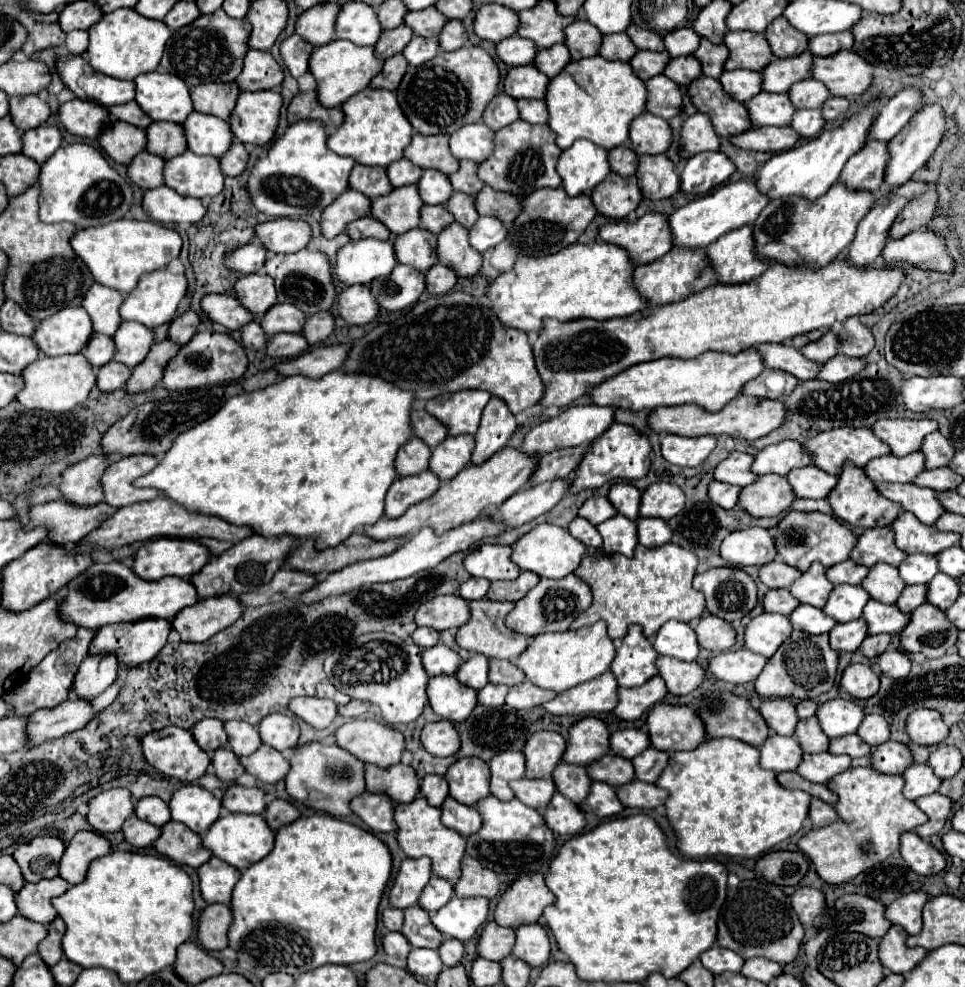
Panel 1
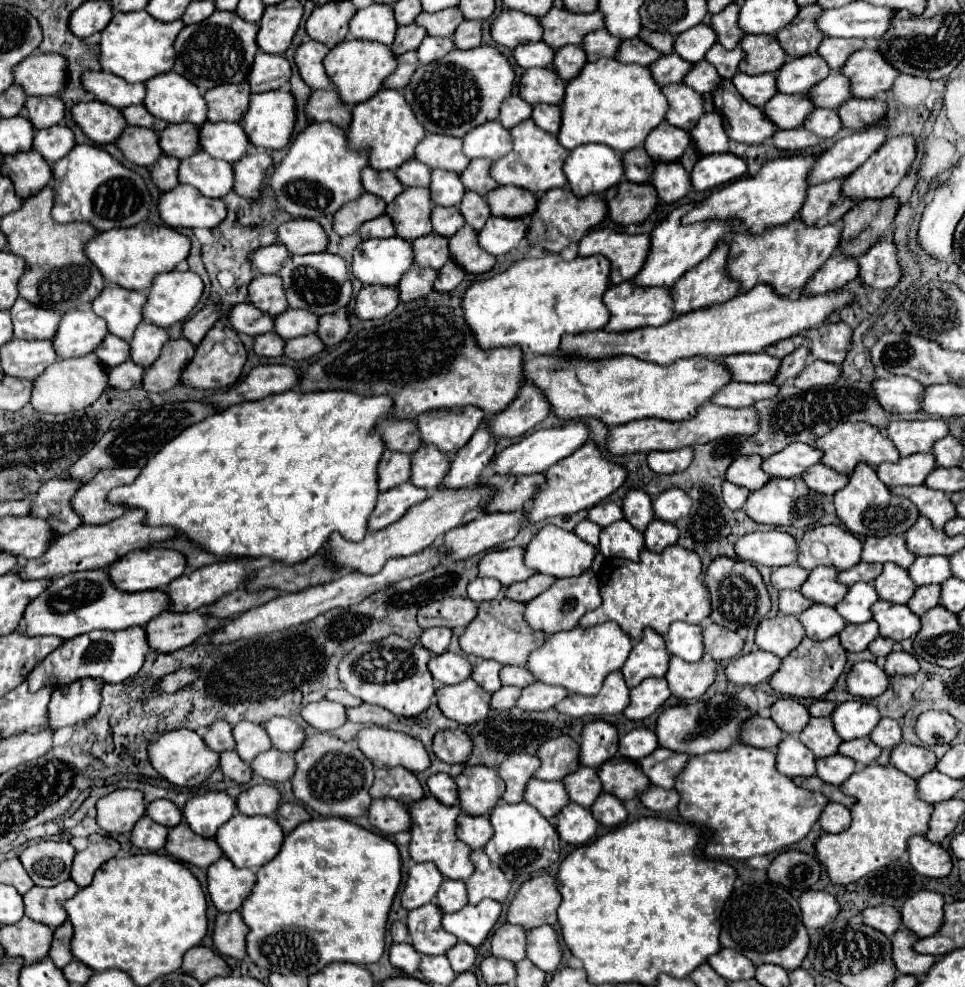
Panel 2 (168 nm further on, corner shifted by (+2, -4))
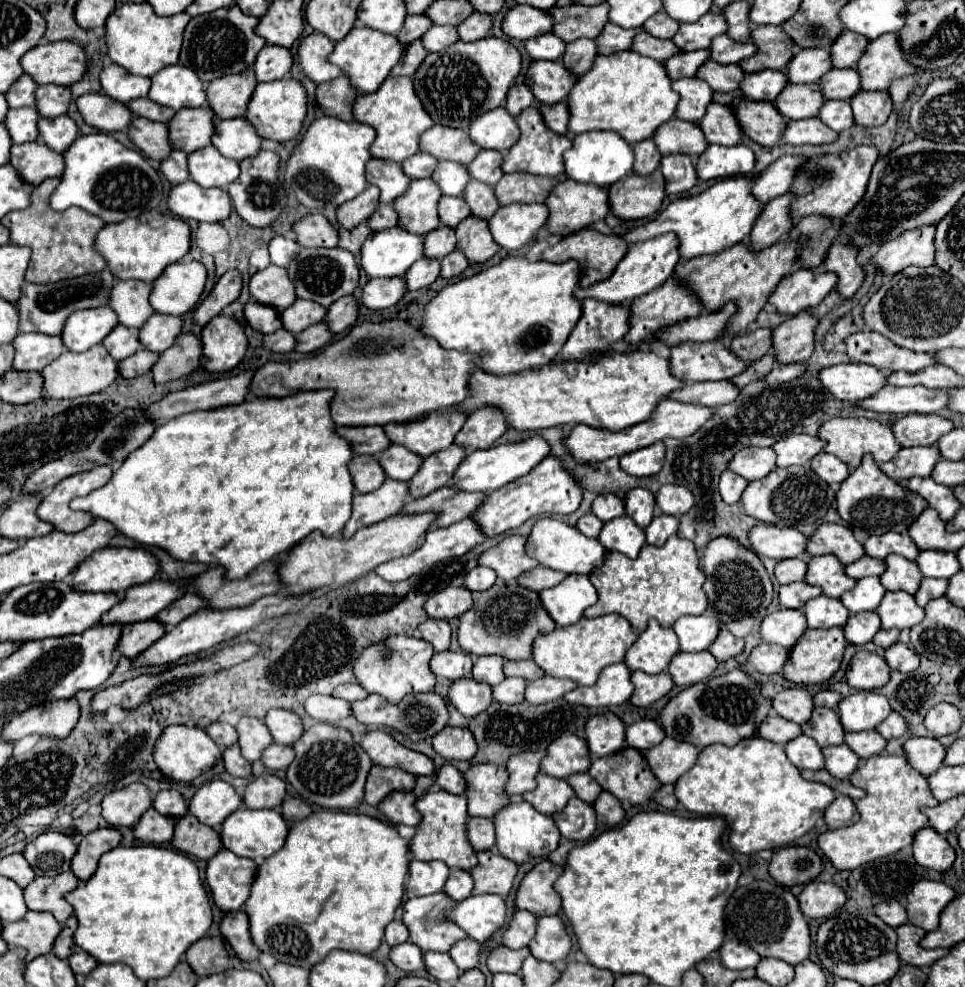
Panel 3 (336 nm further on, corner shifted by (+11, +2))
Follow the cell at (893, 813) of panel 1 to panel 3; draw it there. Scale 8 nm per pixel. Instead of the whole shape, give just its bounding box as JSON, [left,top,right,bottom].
[819,756,939,870]

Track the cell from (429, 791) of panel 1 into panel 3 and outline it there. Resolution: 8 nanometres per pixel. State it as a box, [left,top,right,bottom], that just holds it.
[435,764,465,794]

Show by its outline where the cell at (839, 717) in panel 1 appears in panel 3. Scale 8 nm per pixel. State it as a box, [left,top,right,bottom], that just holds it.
[839,692,891,732]

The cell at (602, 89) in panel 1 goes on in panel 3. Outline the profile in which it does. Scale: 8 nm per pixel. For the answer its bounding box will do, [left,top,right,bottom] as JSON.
[567,50,679,144]

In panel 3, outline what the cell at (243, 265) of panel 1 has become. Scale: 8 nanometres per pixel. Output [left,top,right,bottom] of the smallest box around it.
[269,236,299,266]

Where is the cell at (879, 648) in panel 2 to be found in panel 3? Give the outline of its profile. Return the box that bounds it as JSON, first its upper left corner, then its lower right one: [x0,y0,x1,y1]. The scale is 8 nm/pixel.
[873,628,899,648]

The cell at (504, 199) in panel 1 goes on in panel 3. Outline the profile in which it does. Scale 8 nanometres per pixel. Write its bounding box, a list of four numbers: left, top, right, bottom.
[495,174,555,204]

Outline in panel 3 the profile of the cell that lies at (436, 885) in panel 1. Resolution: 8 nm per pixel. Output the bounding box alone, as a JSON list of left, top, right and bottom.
[445,870,473,902]

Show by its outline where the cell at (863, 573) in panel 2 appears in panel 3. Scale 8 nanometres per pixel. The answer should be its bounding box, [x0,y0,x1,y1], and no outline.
[845,556,885,580]

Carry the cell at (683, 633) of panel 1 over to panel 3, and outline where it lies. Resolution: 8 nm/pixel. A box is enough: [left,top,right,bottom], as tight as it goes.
[673,616,719,652]

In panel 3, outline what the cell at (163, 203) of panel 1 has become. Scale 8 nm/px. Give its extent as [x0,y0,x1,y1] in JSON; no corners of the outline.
[169,180,231,222]

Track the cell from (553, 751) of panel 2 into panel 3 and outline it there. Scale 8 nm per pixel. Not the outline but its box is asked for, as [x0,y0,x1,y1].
[541,732,591,778]

